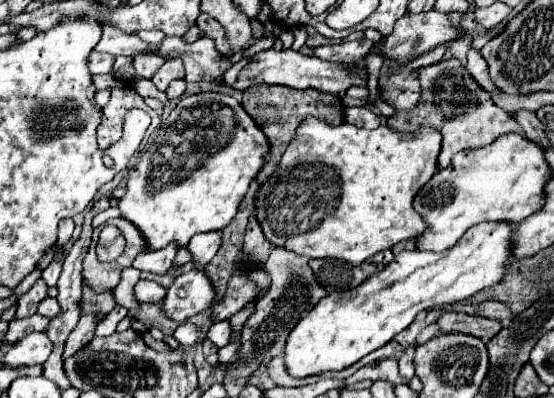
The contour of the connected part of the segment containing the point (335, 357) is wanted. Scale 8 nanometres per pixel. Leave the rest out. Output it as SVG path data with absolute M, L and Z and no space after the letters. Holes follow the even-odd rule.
M508 221L474 225L448 251L400 251L392 263L388 263L380 273L368 277L362 285L326 295L292 329L286 341L284 363L288 373L292 377L306 377L322 371L346 369L404 331L418 311L452 305L472 297L484 287L496 285L514 257L514 231L516 225L508 225ZM350 317L358 319L350 321Z

